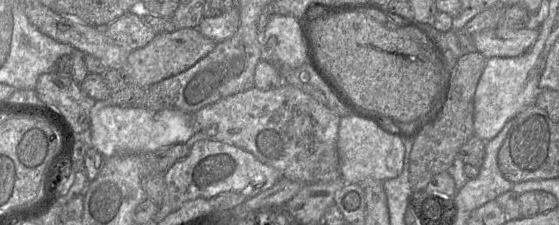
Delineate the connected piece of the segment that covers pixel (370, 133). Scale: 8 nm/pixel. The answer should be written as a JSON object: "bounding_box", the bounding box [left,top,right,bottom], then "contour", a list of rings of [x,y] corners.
{"bounding_box":[338,117,406,184],"contour":[[[341,117],[338,130],[338,153],[341,177],[352,184],[366,179],[385,181],[399,176],[403,169],[406,137],[386,129],[379,122],[364,117]]]}

